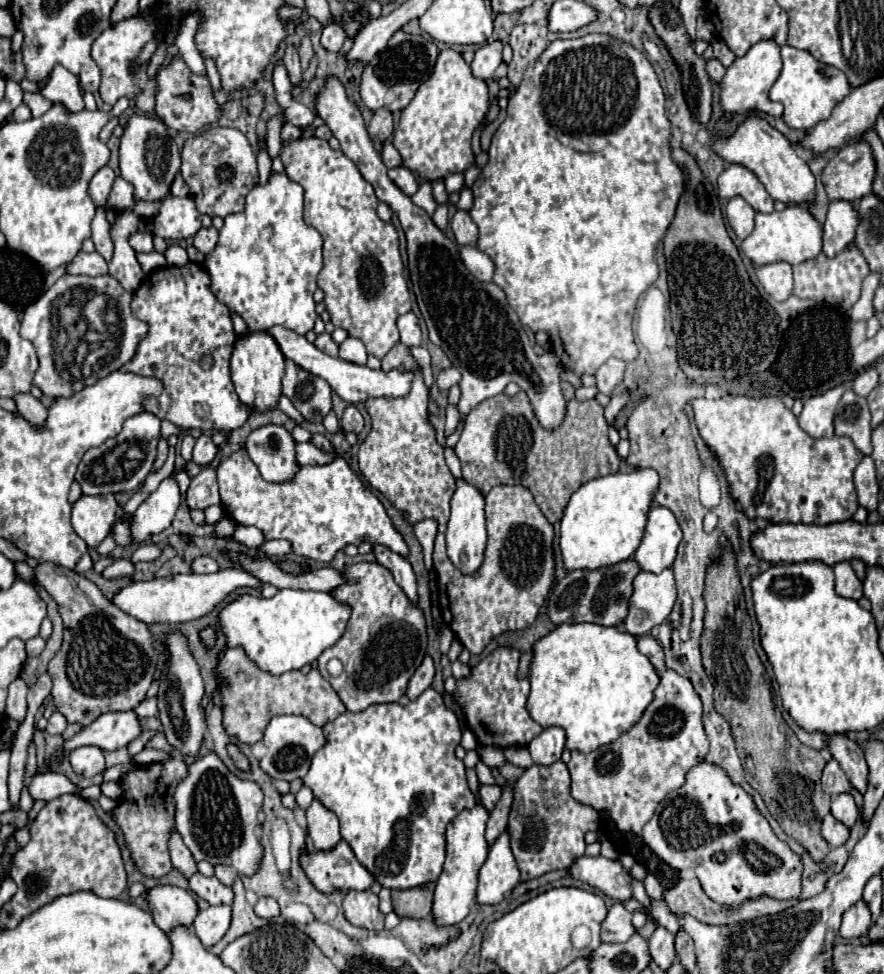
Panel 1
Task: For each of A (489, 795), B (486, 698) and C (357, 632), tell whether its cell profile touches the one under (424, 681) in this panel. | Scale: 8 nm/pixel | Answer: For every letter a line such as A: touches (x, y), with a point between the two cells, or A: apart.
A: apart
B: apart
C: touches (413, 673)

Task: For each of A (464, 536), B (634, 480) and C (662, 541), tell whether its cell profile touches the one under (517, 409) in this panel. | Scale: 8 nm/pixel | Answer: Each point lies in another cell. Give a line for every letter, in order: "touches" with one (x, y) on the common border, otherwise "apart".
A: touches (474, 485)
B: touches (584, 484)
C: apart

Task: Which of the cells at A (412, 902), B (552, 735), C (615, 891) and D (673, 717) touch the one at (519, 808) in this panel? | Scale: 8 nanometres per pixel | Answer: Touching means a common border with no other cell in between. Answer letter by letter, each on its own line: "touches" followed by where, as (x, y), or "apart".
A: apart
B: touches (547, 764)
C: touches (574, 860)
D: touches (573, 796)

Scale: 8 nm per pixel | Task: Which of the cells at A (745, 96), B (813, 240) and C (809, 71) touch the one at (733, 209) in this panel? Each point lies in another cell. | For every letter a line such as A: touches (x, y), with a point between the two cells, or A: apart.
A: apart
B: touches (752, 230)
C: apart

